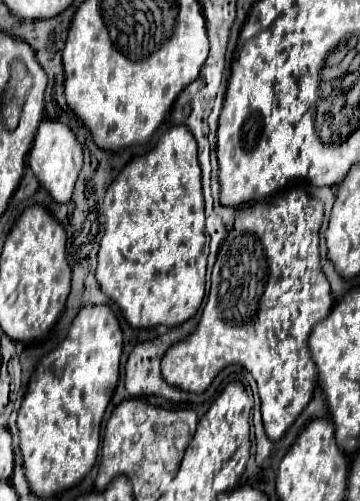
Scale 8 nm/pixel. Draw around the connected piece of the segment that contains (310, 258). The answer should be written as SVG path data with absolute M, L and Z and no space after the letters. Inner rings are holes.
M300 188L284 190L272 200L258 200L238 210L234 228L222 242L212 270L212 288L202 310L200 324L184 340L172 344L164 354L162 376L188 392L204 392L214 376L230 364L246 366L256 384L262 402L262 420L266 436L280 440L298 414L312 398L316 382L316 366L312 364L308 334L314 324L324 320L332 310L330 284L320 266L320 226L322 204L312 202Z

